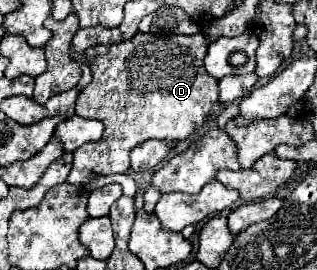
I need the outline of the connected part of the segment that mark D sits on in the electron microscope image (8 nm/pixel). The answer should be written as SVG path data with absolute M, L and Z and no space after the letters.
M136 34L132 40L118 44L96 44L88 48L86 56L90 60L92 82L78 94L76 114L82 118L96 118L104 122L106 130L100 142L86 144L74 152L74 166L68 174L68 184L90 188L90 178L124 174L128 170L128 154L136 144L144 140L184 140L190 138L208 118L212 106L218 102L218 80L208 76L204 70L208 40L202 34L194 36L152 36Z

